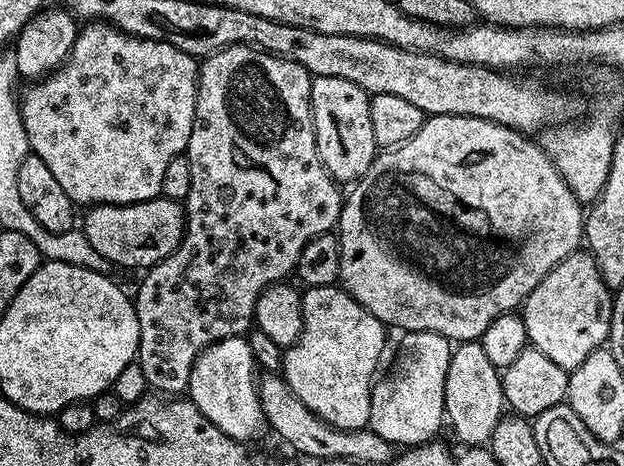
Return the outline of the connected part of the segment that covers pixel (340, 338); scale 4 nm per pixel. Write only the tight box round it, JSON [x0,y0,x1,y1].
[281,284,388,429]

